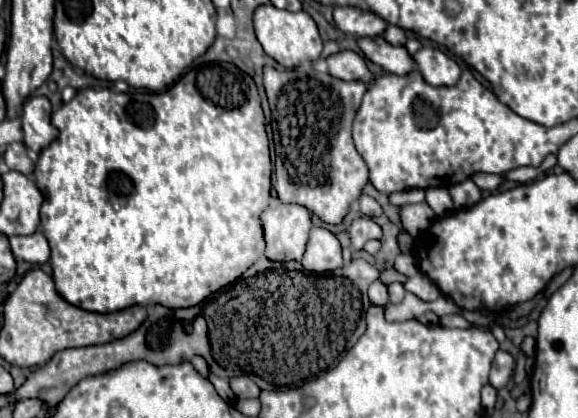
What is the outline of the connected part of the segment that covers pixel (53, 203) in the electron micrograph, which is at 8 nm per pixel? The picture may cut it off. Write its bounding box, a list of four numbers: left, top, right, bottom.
[35,62,271,314]

